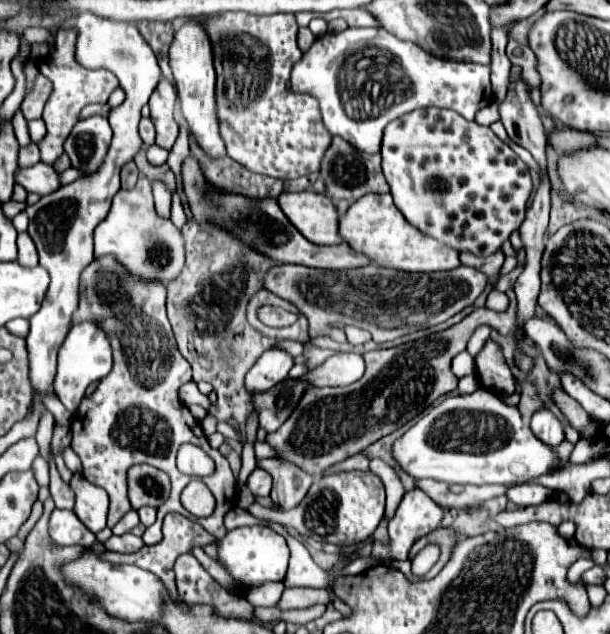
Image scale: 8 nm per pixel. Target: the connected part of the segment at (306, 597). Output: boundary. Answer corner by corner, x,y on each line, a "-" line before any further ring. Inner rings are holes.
294,587
286,589
280,601
280,609
300,609
300,607
310,607
316,603
328,605
332,601
334,593
328,589
310,589
310,587

